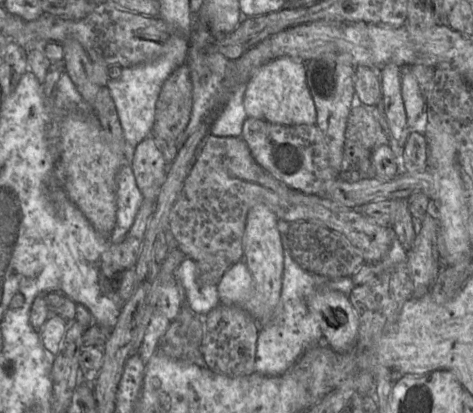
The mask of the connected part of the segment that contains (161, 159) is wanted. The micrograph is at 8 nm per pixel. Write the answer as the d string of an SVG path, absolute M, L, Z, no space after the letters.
M154 137L145 138L135 147L130 167L143 197L156 201L169 165Z

